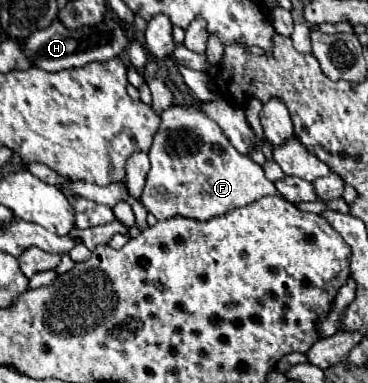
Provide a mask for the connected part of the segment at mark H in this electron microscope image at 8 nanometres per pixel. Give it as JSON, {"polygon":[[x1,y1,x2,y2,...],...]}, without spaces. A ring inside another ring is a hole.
{"polygon":[[106,17,96,25,86,25,80,29,68,29,62,25,60,19,54,19,52,25,46,29,38,29,32,33,24,43,24,53,28,59,32,59,34,67,40,67,44,71,60,71,60,69,74,69,82,67,92,61,108,61,118,57,128,47,128,37,118,19]]}

